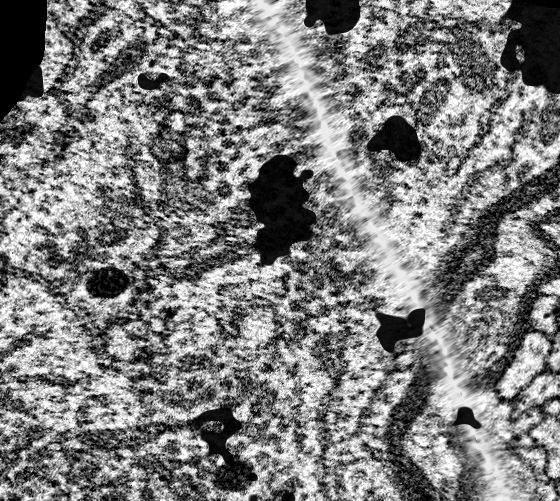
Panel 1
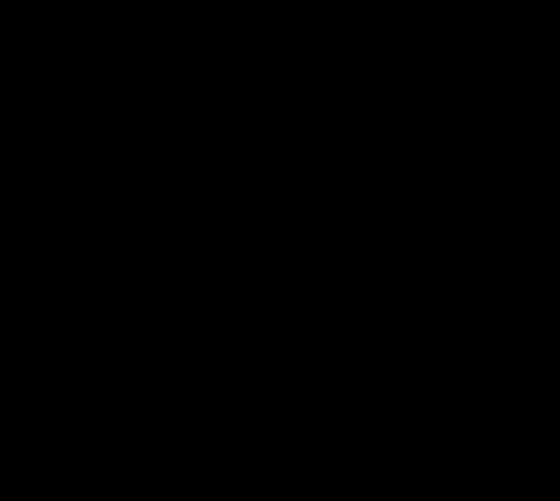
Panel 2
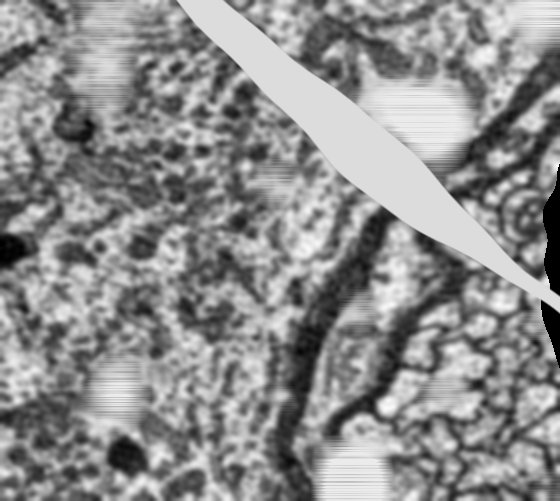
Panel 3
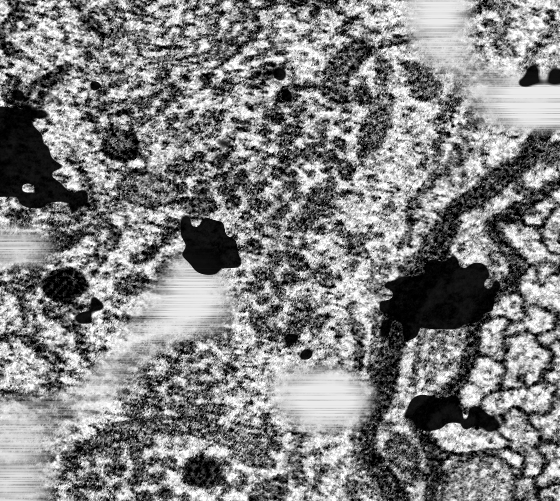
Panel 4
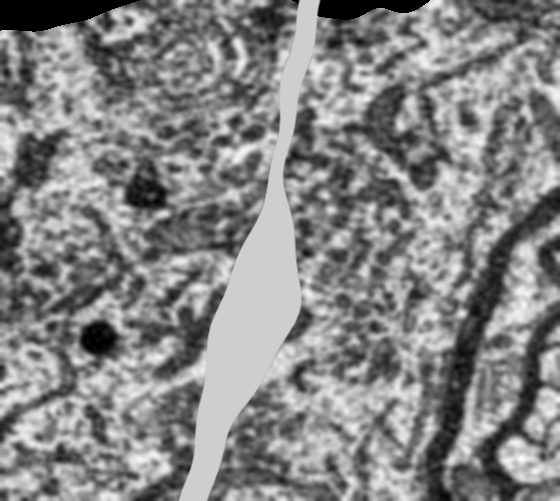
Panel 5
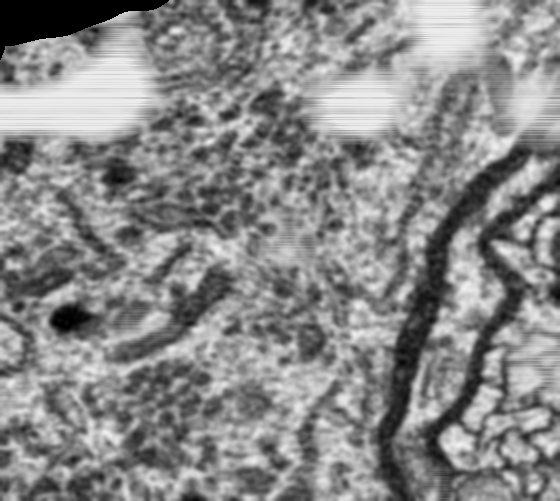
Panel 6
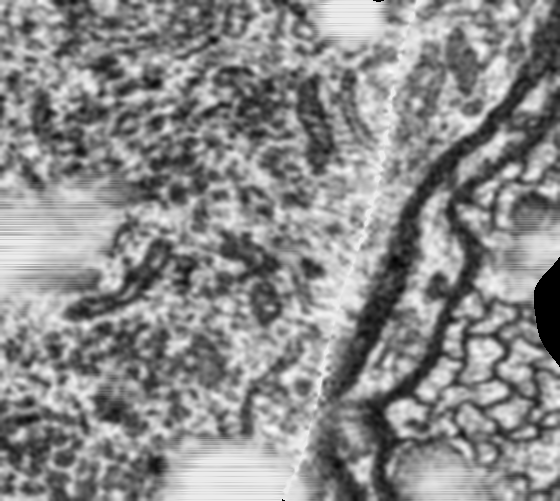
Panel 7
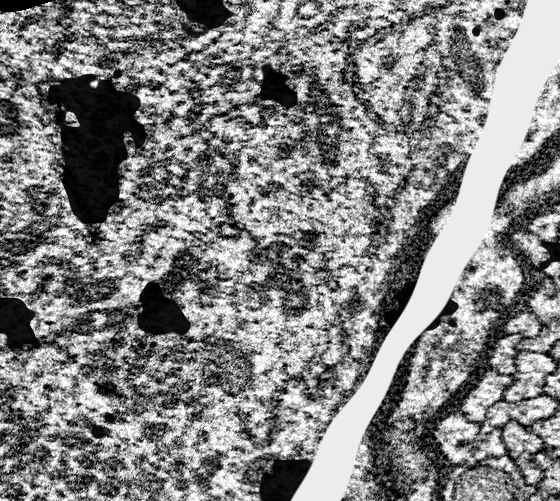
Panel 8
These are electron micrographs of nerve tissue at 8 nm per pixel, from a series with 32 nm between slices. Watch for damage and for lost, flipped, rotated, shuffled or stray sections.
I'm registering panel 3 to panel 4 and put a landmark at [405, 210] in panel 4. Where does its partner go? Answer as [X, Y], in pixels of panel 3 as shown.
[332, 217]

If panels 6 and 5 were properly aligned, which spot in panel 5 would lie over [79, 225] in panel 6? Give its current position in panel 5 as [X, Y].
[104, 243]

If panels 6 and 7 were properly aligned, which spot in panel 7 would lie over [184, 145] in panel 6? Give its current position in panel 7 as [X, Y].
[144, 111]

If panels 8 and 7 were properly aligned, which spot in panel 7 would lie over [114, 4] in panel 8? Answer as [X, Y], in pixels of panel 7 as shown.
[116, 5]

